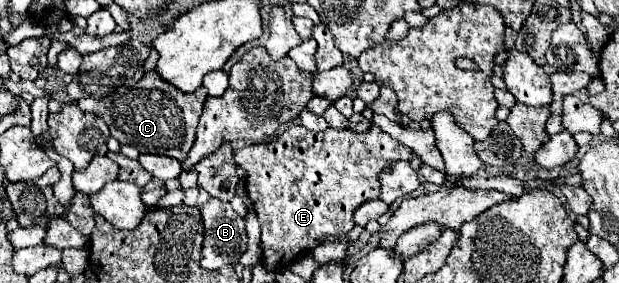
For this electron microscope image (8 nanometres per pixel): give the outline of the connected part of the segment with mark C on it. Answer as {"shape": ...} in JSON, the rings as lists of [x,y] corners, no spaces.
{"shape":[[[154,71],[146,73],[134,87],[120,87],[114,95],[106,95],[106,99],[94,99],[94,95],[82,95],[78,107],[82,111],[90,111],[104,119],[110,129],[110,135],[120,143],[136,147],[140,153],[168,155],[178,161],[186,159],[188,151],[194,145],[196,125],[202,115],[202,107],[206,101],[206,89],[198,87],[194,95],[182,95],[176,87],[162,83]]]}

